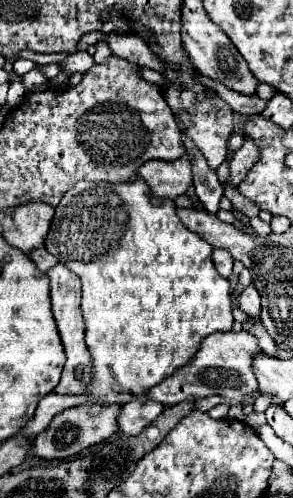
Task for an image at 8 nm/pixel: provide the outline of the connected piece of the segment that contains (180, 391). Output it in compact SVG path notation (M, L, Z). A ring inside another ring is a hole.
M228 331L228 333L212 333L204 337L200 349L192 357L192 363L174 371L174 375L166 377L162 383L148 389L148 397L160 401L162 405L176 405L186 401L188 397L208 397L208 395L222 395L228 399L242 399L258 389L258 381L252 371L252 357L260 351L256 337L248 331Z

